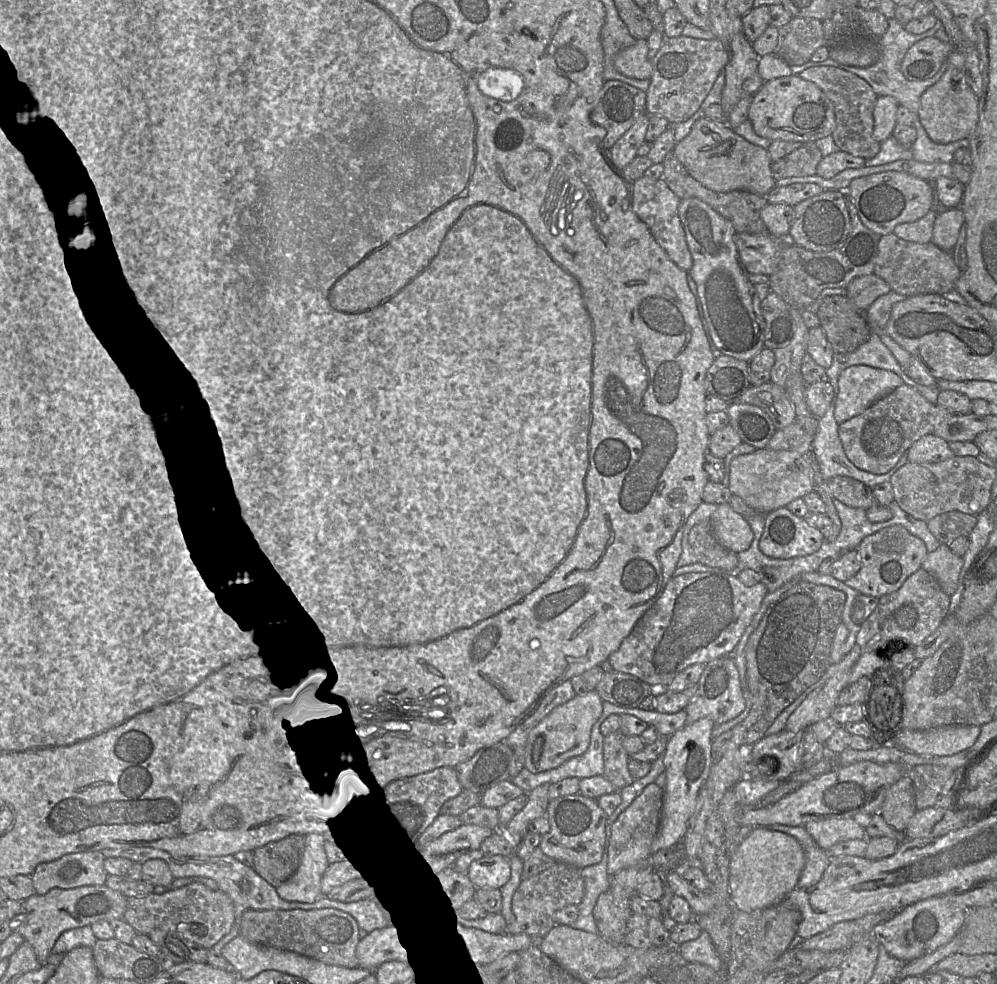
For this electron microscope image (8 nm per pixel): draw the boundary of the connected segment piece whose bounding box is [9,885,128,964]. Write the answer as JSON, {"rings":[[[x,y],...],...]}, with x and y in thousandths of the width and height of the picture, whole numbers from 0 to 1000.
{"rings":[[[106,899],[82,900],[73,903],[53,902],[44,910],[32,910],[22,916],[22,926],[9,936],[13,947],[19,948],[34,964],[37,976],[45,980],[59,951],[70,944],[91,941],[97,936],[123,934],[127,912]]]}

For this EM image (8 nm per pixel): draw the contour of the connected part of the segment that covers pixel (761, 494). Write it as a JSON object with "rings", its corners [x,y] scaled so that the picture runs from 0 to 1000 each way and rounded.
{"rings":[[[758,456],[751,461],[740,462],[732,471],[730,497],[762,522],[768,522],[793,509],[805,506],[815,499],[814,478],[811,462],[797,458]]]}

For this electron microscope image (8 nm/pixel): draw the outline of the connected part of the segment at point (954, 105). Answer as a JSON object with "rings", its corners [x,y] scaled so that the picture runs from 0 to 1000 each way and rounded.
{"rings":[[[957,50],[950,59],[950,71],[944,80],[932,88],[923,100],[922,123],[931,139],[941,146],[972,141],[981,125],[982,100],[968,77],[968,56]]]}

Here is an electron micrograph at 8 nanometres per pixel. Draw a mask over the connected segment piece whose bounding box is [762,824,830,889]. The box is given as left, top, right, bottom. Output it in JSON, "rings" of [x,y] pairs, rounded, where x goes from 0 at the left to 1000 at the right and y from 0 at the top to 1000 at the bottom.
{"rings":[[[784,837],[764,838],[771,843],[782,845],[796,851],[804,860],[807,868],[807,880],[803,886],[799,901],[808,903],[818,899],[831,879],[832,871],[823,863],[806,839]]]}

